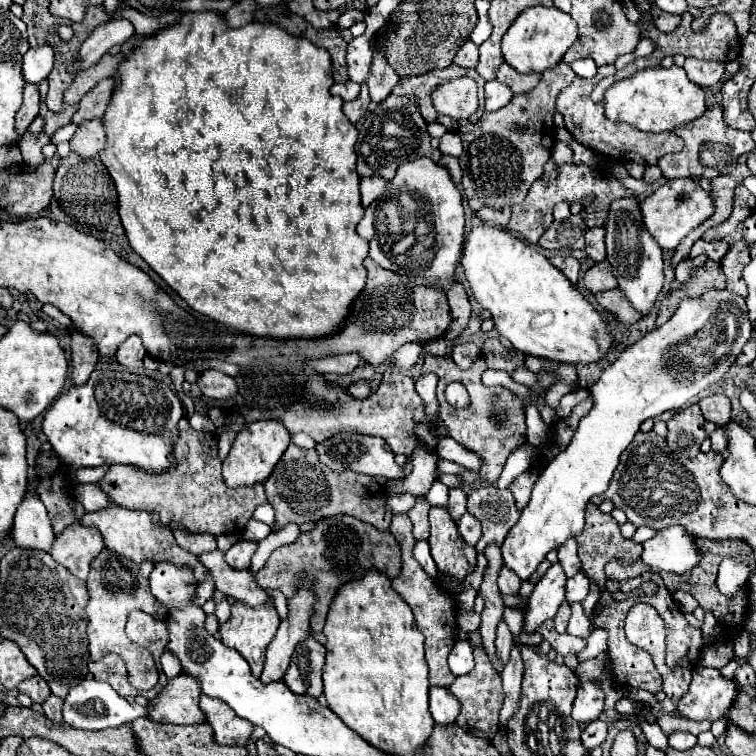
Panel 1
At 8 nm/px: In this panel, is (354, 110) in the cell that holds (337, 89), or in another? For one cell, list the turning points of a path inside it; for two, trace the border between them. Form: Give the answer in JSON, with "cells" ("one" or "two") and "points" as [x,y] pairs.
{"cells":"two","points":[[343,102],[351,102],[352,100],[358,98],[361,90],[361,83]]}

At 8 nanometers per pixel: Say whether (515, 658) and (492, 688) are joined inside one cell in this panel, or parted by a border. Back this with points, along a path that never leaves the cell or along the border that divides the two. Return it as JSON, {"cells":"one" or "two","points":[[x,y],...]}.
{"cells":"two","points":[[500,728],[499,713],[502,709],[504,699],[501,673]]}

